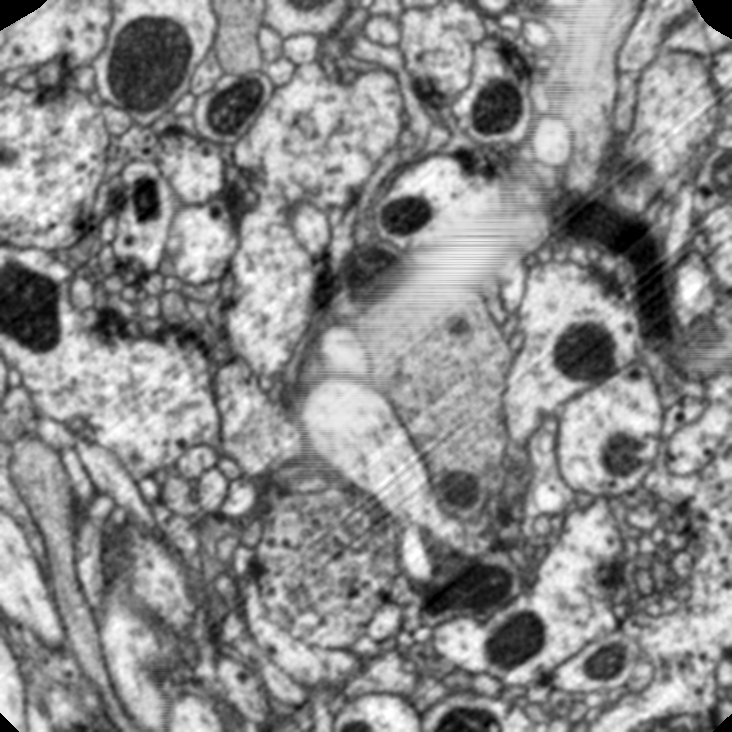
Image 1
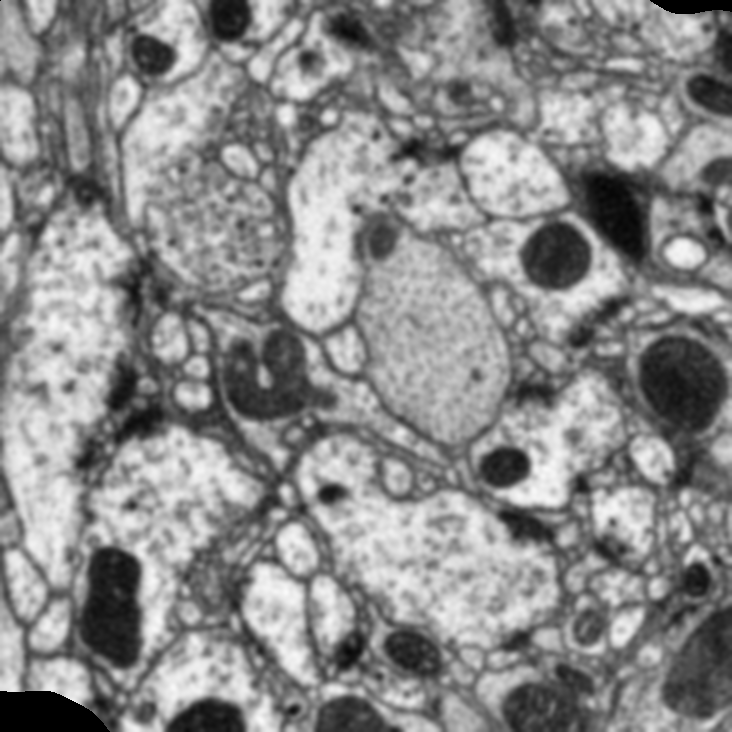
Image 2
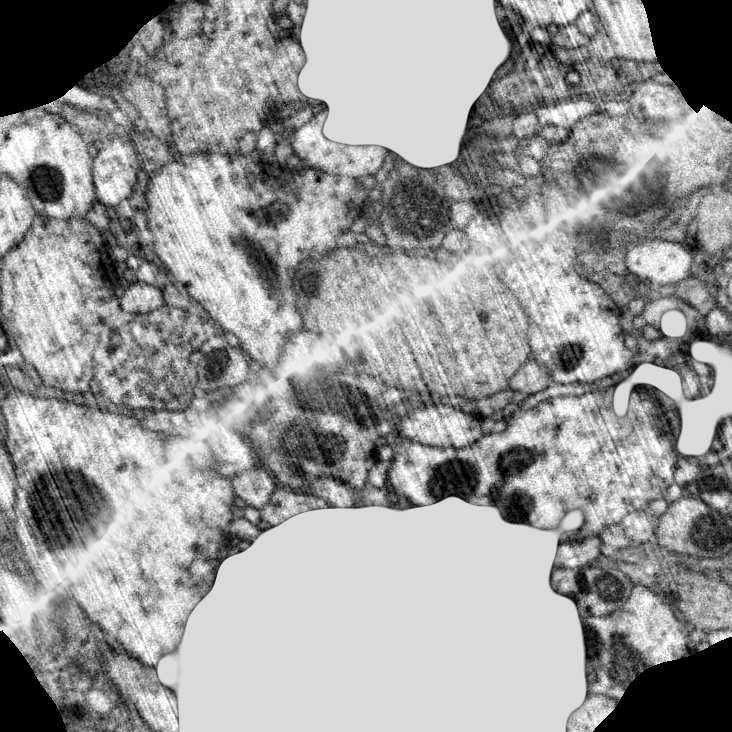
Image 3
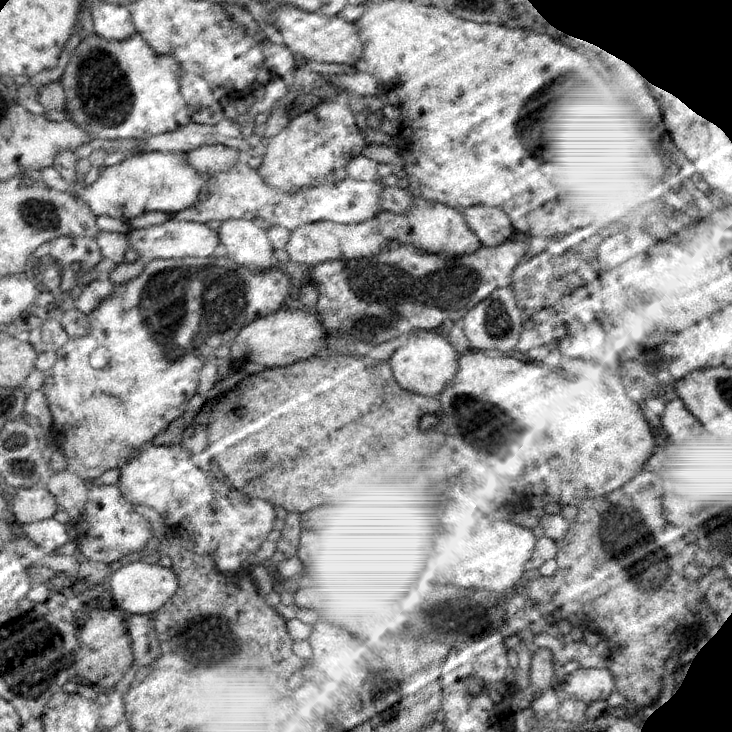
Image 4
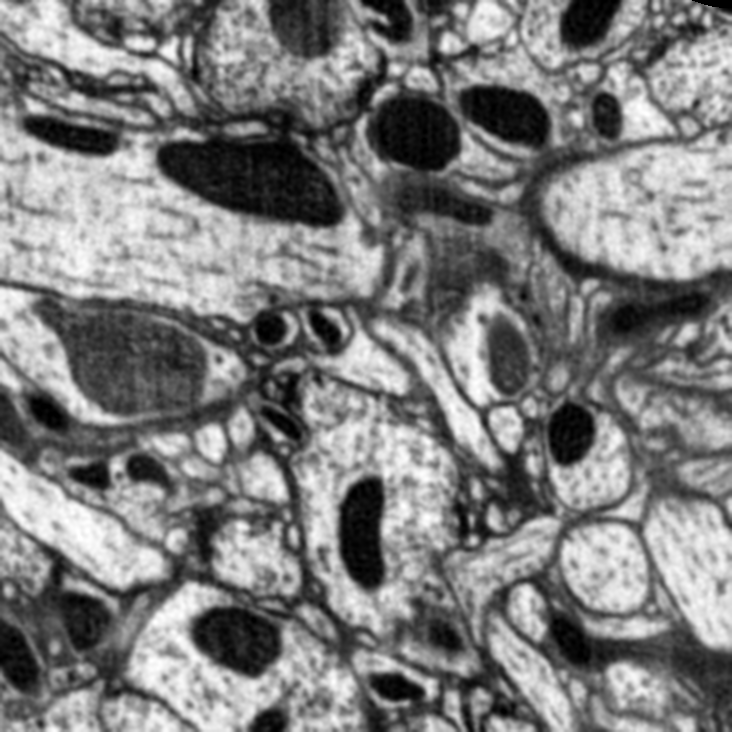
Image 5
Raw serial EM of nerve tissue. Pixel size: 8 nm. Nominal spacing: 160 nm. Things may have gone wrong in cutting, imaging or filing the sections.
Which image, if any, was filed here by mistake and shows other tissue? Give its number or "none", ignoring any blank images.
5

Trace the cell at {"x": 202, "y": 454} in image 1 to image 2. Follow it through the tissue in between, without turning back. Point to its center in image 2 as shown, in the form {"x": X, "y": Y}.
{"x": 195, "y": 397}

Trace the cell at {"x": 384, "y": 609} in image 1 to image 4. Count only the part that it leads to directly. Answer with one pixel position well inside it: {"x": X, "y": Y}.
{"x": 584, "y": 341}

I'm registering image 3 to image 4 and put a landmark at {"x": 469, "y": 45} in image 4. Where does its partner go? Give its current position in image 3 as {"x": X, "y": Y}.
{"x": 131, "y": 609}

